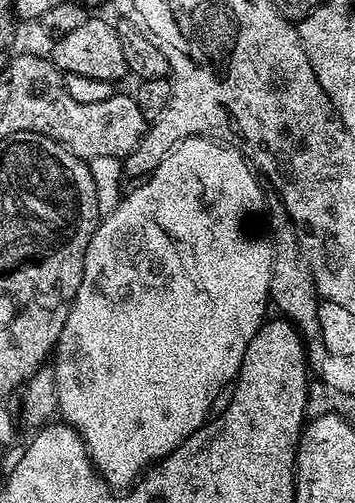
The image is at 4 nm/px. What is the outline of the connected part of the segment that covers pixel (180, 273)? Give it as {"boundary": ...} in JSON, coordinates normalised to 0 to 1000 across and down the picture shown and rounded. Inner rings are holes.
{"boundary":[[[518,272],[513,280],[496,280],[485,288],[482,302],[465,308],[465,316],[454,316],[448,330],[411,356],[377,370],[377,392],[366,392],[366,400],[321,431],[287,433],[268,453],[262,475],[239,499],[228,571],[217,571],[217,586],[206,594],[200,616],[183,634],[183,650],[166,668],[166,684],[149,704],[149,732],[166,803],[163,827],[223,859],[268,938],[304,964],[366,966],[437,918],[456,917],[490,893],[510,889],[510,881],[521,881],[521,873],[532,873],[544,857],[583,843],[600,793],[631,781],[673,748],[679,714],[690,714],[690,690],[701,674],[724,666],[755,628],[775,497],[746,455],[741,465],[741,455],[730,449],[730,421],[744,421],[744,416],[744,370],[707,322],[670,294],[631,288],[625,280],[600,280],[592,272]]]}

